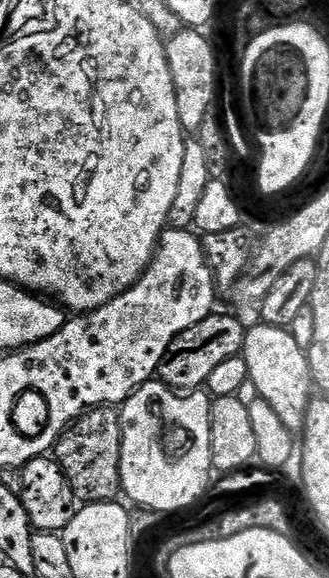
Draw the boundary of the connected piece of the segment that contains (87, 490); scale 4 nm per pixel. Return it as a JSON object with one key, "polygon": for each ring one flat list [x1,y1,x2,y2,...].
{"polygon":[[94,407,76,419,62,435,53,448,54,458,59,460,61,469,73,489,76,500,80,504,109,503,118,500,121,495,121,437,123,421,115,407]]}

